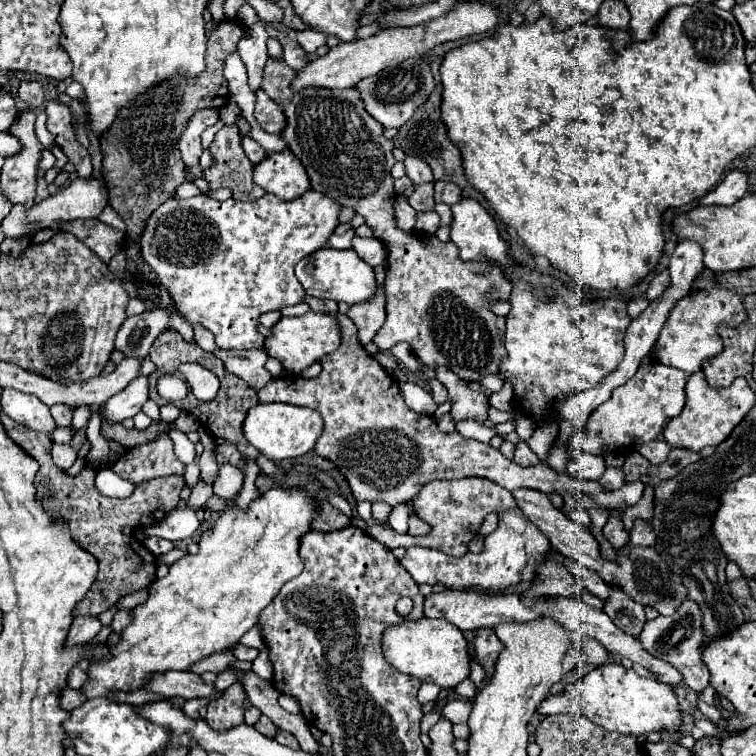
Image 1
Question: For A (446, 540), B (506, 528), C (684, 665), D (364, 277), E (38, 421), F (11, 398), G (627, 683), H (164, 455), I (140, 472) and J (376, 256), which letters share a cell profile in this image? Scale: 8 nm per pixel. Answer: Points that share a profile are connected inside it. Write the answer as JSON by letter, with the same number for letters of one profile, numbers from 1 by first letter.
{"A":1,"B":2,"C":3,"D":4,"E":5,"F":5,"G":6,"H":7,"I":7,"J":8}

